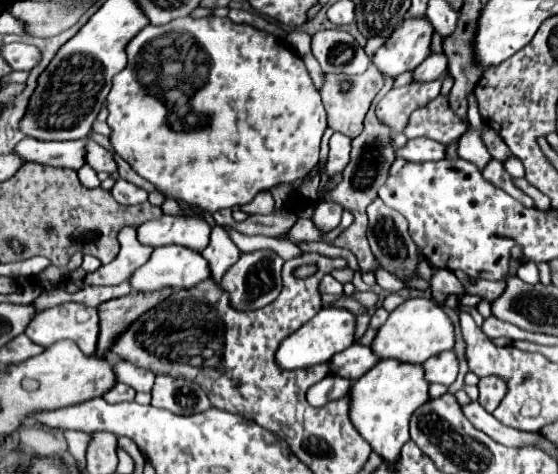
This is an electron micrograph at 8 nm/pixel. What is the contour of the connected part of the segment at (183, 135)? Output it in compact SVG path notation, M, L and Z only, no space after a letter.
M205 16L205 18L175 18L169 24L163 26L147 26L143 28L129 44L127 44L127 66L115 74L113 88L107 96L107 108L109 118L107 124L111 128L111 144L121 154L123 160L129 162L129 166L145 180L149 180L157 192L161 192L167 198L173 198L177 202L185 202L189 206L195 206L201 210L203 218L211 228L216 223L212 217L213 212L233 206L243 206L255 198L255 194L271 190L273 186L293 182L297 178L307 176L307 172L319 162L319 144L321 136L327 128L327 114L325 106L321 102L321 94L315 88L303 60L299 54L295 54L283 40L261 32L249 24L237 24L229 18L219 16Z

